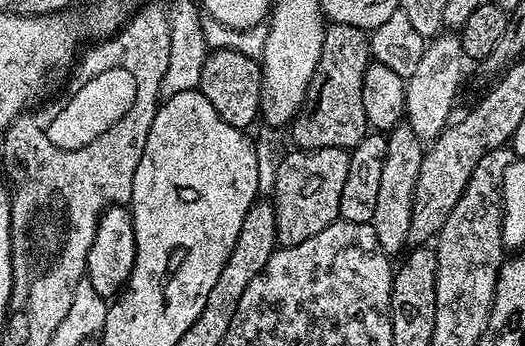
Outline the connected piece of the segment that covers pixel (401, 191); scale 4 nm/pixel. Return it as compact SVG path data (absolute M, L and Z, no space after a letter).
M407 123L397 125L387 135L387 154L383 161L382 179L378 186L378 199L370 225L379 238L386 254L395 257L406 248L411 225L411 207L414 201L415 184L418 183L419 168L422 166L424 144Z

